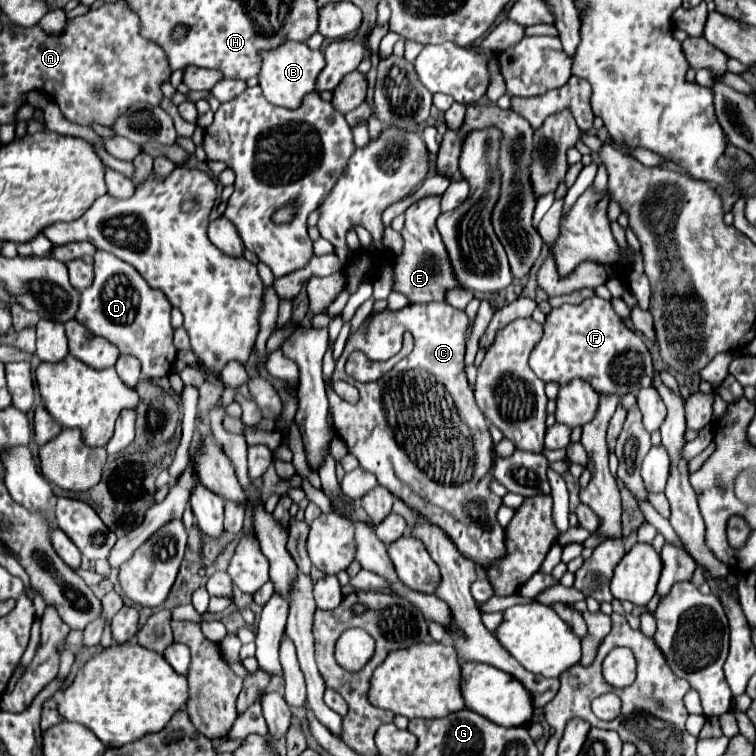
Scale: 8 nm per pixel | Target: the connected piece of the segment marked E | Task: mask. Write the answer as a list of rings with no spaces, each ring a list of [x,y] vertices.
[[[438,195],[422,197],[420,201],[412,203],[404,215],[406,215],[406,225],[402,229],[404,249],[400,255],[392,257],[392,275],[394,275],[392,289],[404,293],[410,303],[444,301],[450,289],[462,289],[462,287],[454,277],[450,257],[436,229],[436,217],[440,215],[440,197]]]

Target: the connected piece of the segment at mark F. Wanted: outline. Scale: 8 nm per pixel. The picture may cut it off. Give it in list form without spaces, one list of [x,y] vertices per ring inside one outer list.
[[[590,297],[582,301],[580,305],[562,305],[558,309],[552,309],[546,315],[544,323],[544,335],[542,341],[532,349],[530,353],[530,369],[544,381],[544,383],[558,383],[566,385],[574,379],[584,379],[588,381],[596,393],[606,395],[614,393],[618,397],[624,397],[626,393],[638,393],[638,389],[650,387],[652,385],[652,359],[650,353],[640,339],[636,331],[626,327],[624,319],[618,317],[610,305],[610,301],[600,299],[600,297]]]

